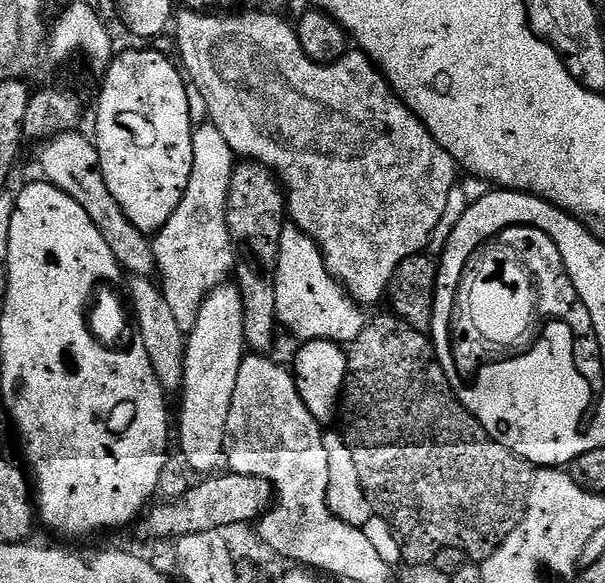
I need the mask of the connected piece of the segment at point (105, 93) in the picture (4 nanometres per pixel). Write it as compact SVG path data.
M159 51L116 54L102 76L103 88L99 91L99 108L95 111L93 142L99 151L105 185L109 185L109 193L113 193L125 217L129 217L129 221L133 221L133 225L148 237L154 236L167 224L169 217L177 213L177 205L181 205L181 197L185 197L193 173L193 126L186 96L188 84L180 68L176 64L175 67Z

